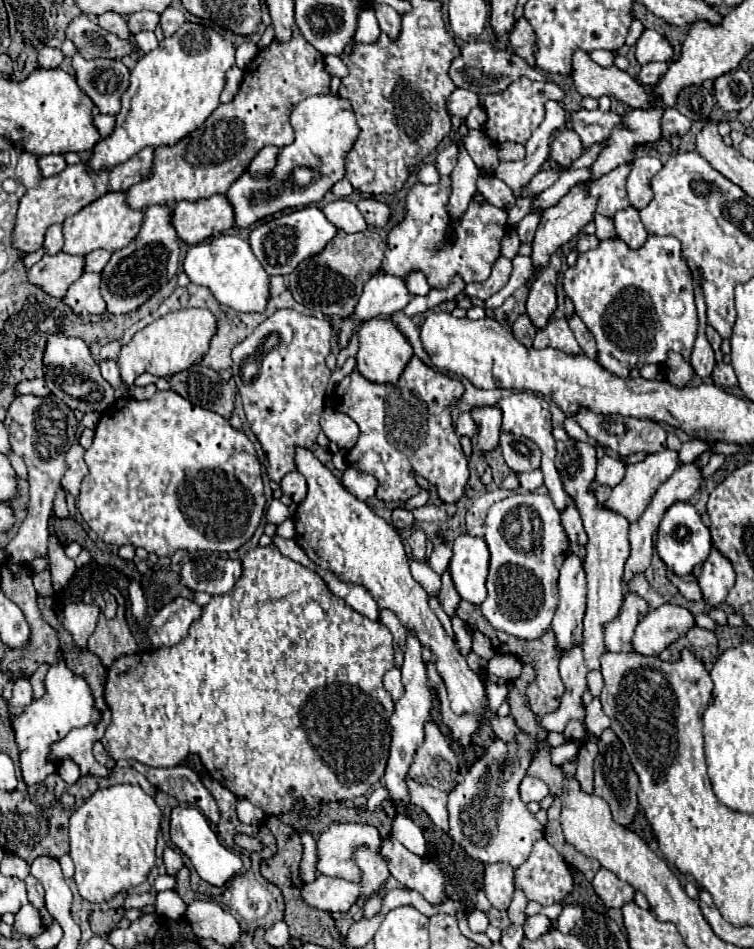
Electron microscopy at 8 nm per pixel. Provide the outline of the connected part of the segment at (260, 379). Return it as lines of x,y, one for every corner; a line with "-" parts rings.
277,310
245,342
233,348
233,380
237,382
247,422
267,454
267,476
275,482
295,470
295,446
313,446
321,432
319,416
331,376
325,366
325,356
331,352
331,334
333,328
325,318

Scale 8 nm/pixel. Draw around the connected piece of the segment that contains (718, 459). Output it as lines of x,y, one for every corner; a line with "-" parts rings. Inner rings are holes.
713,454
706,466
703,467
703,479
712,476
725,462
725,456
722,454

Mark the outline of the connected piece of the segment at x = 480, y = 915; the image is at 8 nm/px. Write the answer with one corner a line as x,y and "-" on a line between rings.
473,910
469,914
469,928
472,932
482,933
485,932
489,926
489,920
487,916
480,910

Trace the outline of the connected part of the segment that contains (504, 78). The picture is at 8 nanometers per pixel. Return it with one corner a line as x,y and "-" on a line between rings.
481,40
467,42
461,48
461,56
457,60
453,60
453,64
451,64
451,78
455,80
455,86
473,90
479,96
487,96
487,94
493,94
493,92
503,92
503,90
507,90
507,86
513,80
517,80
521,76
527,76
529,80
541,80
541,82
549,80
541,70
531,68
521,56
517,56
513,52
507,52
507,50
501,50
495,44
481,42

